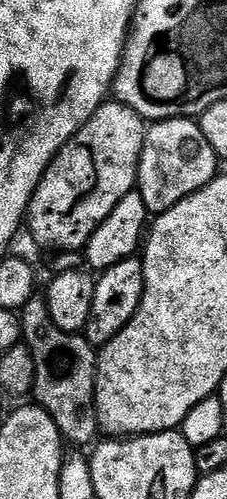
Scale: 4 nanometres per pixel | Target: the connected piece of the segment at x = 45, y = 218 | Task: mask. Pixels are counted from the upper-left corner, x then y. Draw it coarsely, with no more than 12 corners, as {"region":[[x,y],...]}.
{"region":[[112,99],[28,204],[40,245],[83,250],[138,185],[146,122]]}

